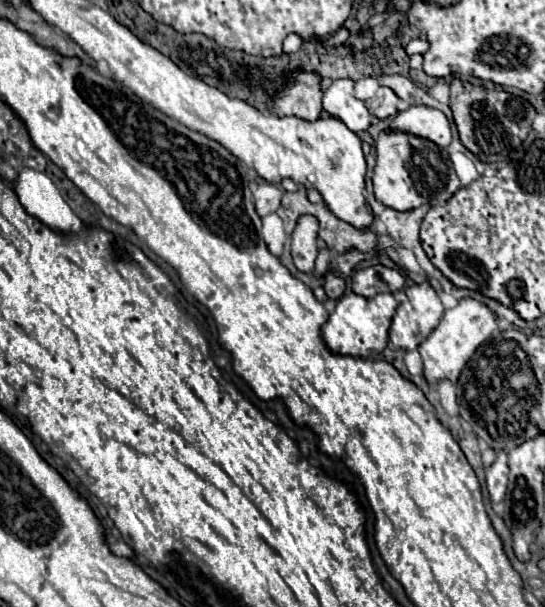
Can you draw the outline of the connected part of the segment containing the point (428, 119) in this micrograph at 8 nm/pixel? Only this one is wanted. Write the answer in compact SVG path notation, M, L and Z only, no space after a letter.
M418 104L418 106L410 106L408 110L400 112L390 128L394 130L402 130L402 132L410 132L414 136L420 138L428 138L434 144L438 144L440 148L446 148L452 140L452 132L450 132L450 122L444 116L444 112Z

